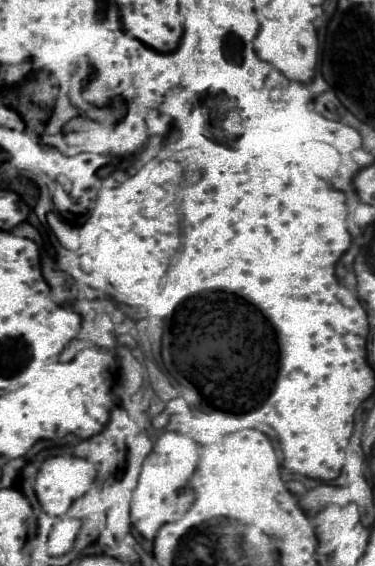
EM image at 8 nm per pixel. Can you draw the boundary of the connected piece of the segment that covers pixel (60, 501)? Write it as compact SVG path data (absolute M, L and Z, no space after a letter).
M55 455L55 457L47 457L39 471L37 471L37 479L35 479L35 495L37 501L41 505L41 509L51 515L51 517L61 517L69 511L71 503L75 499L79 499L95 481L97 477L97 469L93 467L93 463L89 463L83 457L75 457L75 455Z

